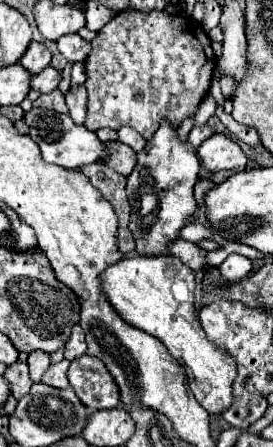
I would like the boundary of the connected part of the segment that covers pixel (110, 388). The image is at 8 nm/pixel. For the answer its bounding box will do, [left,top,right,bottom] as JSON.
[68,355,120,409]

